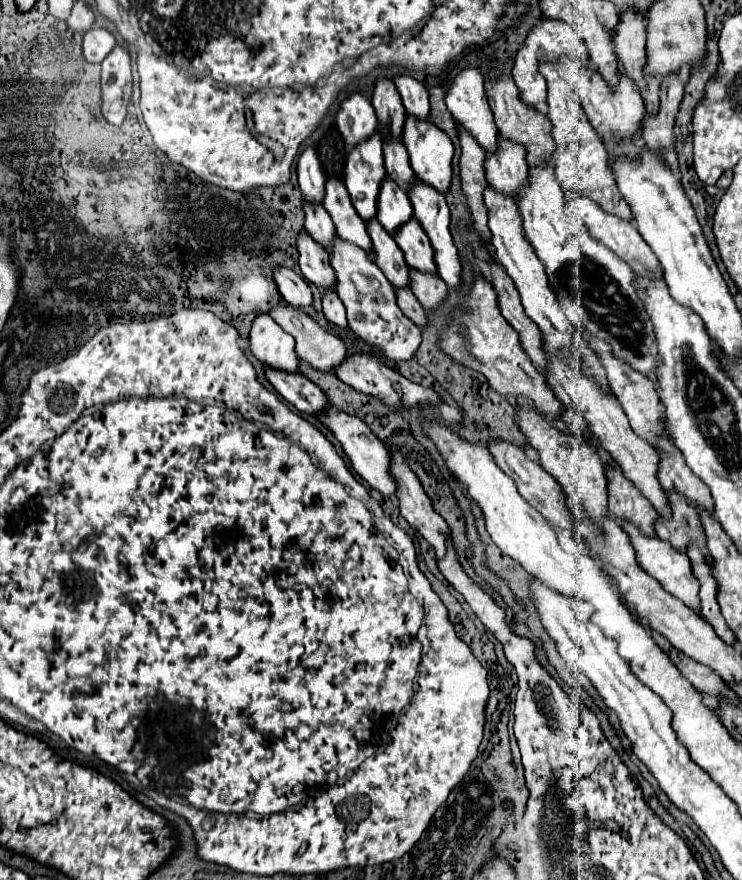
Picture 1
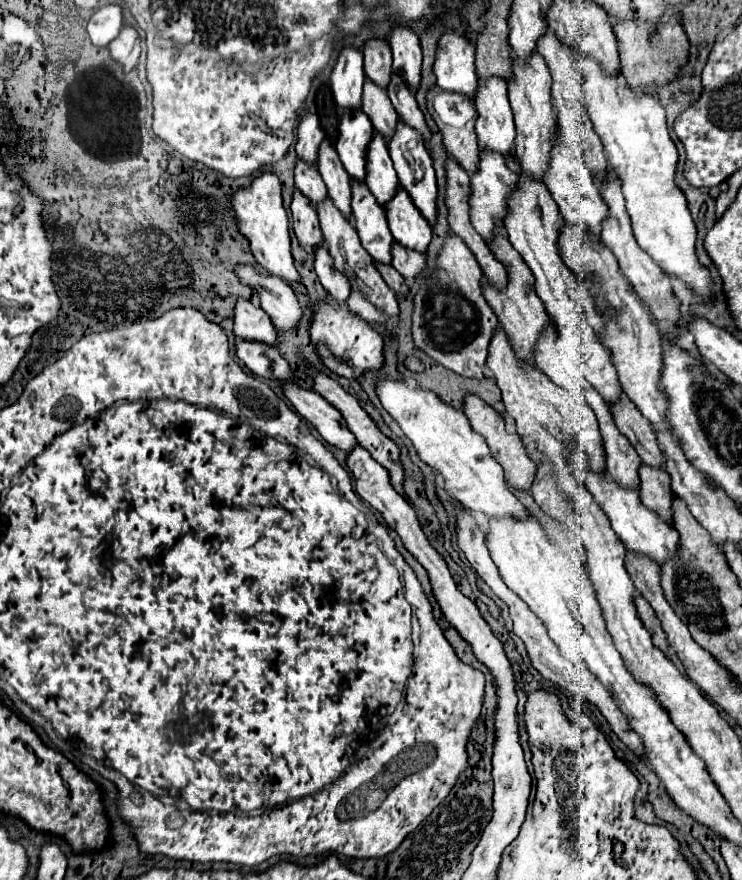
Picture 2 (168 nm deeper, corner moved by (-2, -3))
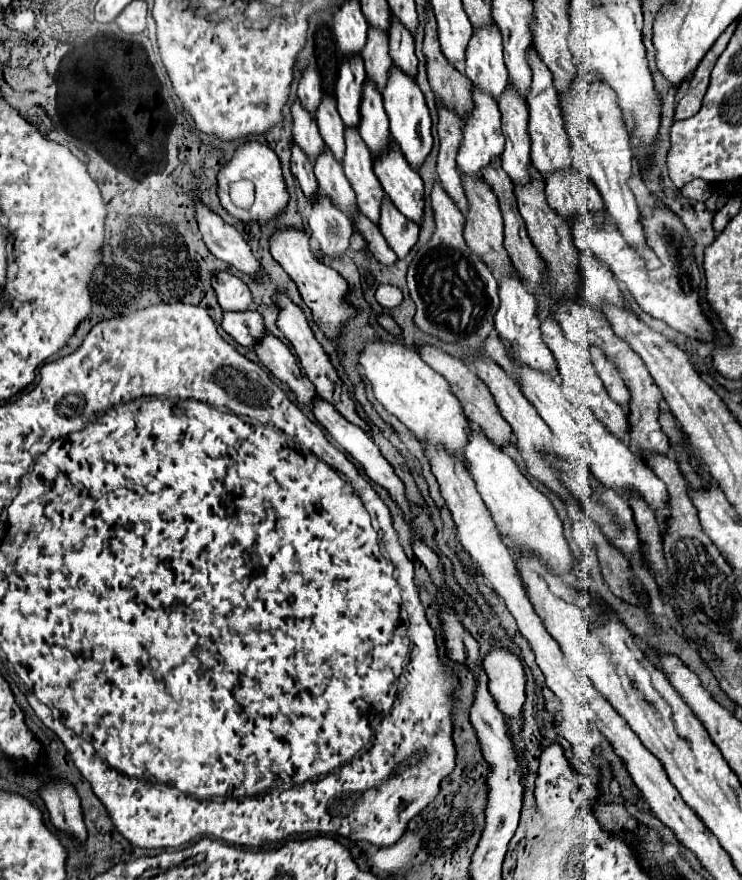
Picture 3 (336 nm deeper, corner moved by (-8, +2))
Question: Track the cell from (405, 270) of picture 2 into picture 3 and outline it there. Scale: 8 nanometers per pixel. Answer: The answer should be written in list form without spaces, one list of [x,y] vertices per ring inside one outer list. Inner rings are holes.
[[[387,197],[381,201],[379,229],[399,259],[403,259],[417,243],[419,225],[415,225],[411,219],[405,219],[405,215],[401,215],[401,211],[397,211],[393,201]]]

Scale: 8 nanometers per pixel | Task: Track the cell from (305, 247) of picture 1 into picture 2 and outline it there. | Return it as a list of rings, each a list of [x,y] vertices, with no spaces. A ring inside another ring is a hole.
[[[295,190],[293,204],[291,204],[291,220],[293,220],[293,232],[303,248],[309,248],[315,252],[319,244],[323,244],[323,234],[319,228],[317,212],[309,206],[309,200]]]

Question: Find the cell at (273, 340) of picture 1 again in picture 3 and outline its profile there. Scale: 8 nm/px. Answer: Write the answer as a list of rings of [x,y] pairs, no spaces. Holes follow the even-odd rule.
[[[217,271],[217,275],[213,275],[211,279],[211,285],[215,289],[217,303],[221,305],[221,309],[247,311],[253,307],[249,287],[239,277],[231,275],[229,271]]]

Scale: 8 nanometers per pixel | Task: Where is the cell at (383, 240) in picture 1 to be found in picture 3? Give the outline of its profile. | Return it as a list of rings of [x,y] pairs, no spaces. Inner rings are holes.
[[[345,127],[345,175],[357,195],[357,207],[373,221],[379,221],[379,207],[383,199],[383,187],[373,173],[373,159],[369,147],[361,139],[359,131],[349,131]]]

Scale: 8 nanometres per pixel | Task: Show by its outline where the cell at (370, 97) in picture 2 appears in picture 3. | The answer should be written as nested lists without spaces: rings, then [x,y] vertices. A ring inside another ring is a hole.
[[[369,27],[369,43],[365,43],[361,57],[365,61],[367,75],[377,83],[377,87],[383,91],[387,77],[389,77],[389,37],[385,31],[377,31],[377,27]]]

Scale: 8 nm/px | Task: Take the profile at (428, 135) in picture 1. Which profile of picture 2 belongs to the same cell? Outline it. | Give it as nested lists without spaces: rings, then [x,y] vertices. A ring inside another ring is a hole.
[[[393,74],[393,78],[391,78],[391,86],[389,86],[387,94],[389,94],[389,100],[391,100],[393,108],[397,110],[399,118],[407,120],[407,124],[411,124],[411,128],[415,128],[423,136],[425,144],[429,144],[431,142],[431,130],[425,124],[423,112],[419,110],[413,94],[407,90],[405,82],[397,74]]]

